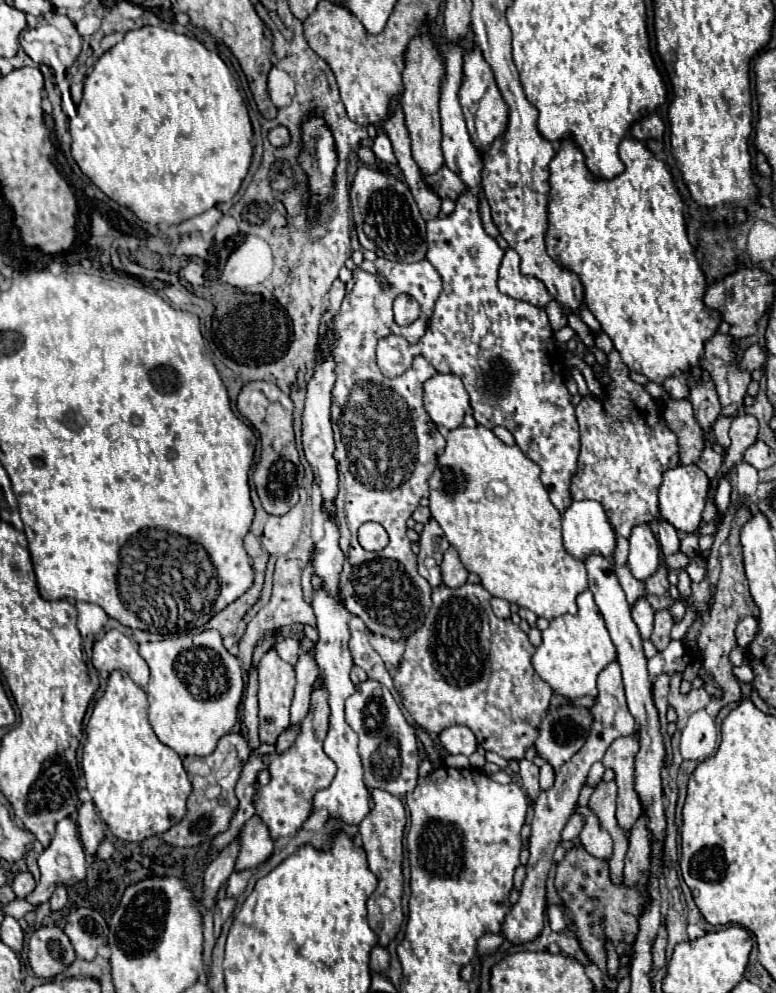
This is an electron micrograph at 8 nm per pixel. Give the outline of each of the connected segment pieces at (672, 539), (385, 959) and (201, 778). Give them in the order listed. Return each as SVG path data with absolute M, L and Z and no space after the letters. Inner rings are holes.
M657 517L651 521L651 527L657 529L657 539L661 543L661 551L665 557L675 555L679 551L679 533L675 531L675 527L671 527L669 523L665 523L663 519Z
M375 945L371 949L371 971L383 973L387 967L389 967L389 951L381 945Z
M227 733L225 737L219 739L215 751L207 757L185 757L183 765L185 771L189 775L189 781L193 785L193 791L187 799L187 815L175 825L171 827L163 839L171 845L181 845L181 847L193 847L199 843L205 843L209 839L213 839L215 835L227 831L227 827L231 825L231 819L237 811L237 799L235 799L235 783L239 779L239 773L245 765L245 761L249 759L251 747L245 735L241 733ZM201 761L209 767L207 775L197 775L193 773L193 763Z

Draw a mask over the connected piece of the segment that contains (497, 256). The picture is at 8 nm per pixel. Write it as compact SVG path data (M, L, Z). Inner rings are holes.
M465 43L441 45L447 75L441 85L439 107L445 165L465 181L469 191L457 199L455 211L451 215L427 221L427 261L439 271L443 279L443 291L435 301L431 325L427 327L423 339L415 345L415 351L437 371L453 371L461 377L471 397L473 417L479 425L487 429L499 425L513 433L519 449L541 467L541 481L551 497L551 503L559 513L563 513L573 503L569 485L577 469L579 455L579 425L575 419L575 405L571 401L573 395L565 387L563 365L557 355L547 313L541 307L511 299L497 289L497 269L503 259L503 249L485 233L479 217L477 193L481 185L483 163L475 145L471 143L457 99L463 79L463 51ZM475 315L483 315L485 325L481 323L479 327L475 323Z

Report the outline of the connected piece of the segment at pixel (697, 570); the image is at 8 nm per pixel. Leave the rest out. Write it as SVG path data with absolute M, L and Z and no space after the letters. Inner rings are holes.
M695 555L685 569L687 569L687 573L689 573L689 577L691 577L693 583L701 583L705 579L705 575L707 575L707 563L699 555Z

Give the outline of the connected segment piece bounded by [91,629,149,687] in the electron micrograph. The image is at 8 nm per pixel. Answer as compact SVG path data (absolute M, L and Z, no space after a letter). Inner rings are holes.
M109 629L99 641L93 645L93 667L97 671L125 671L137 685L145 687L149 681L149 667L137 653L139 645L135 639L119 633L117 629Z

